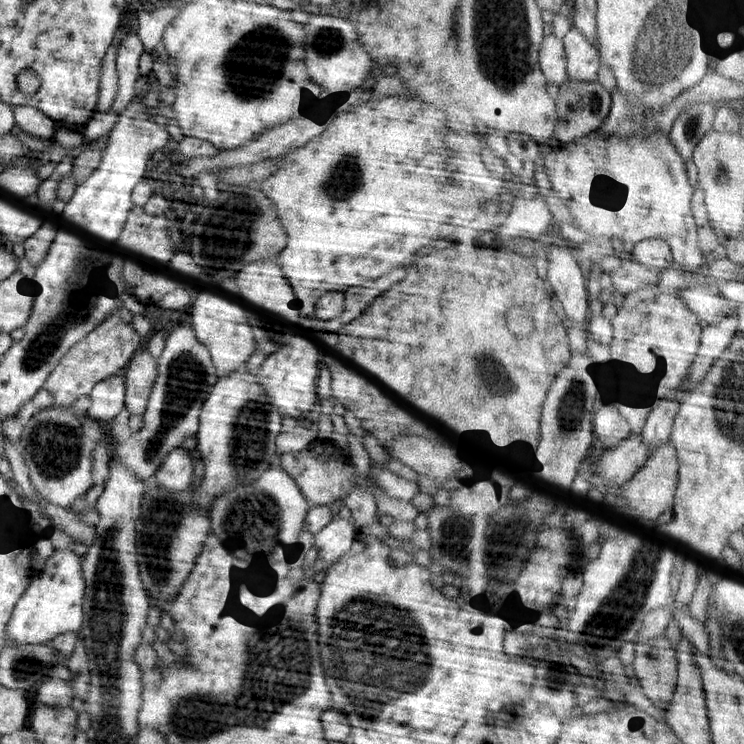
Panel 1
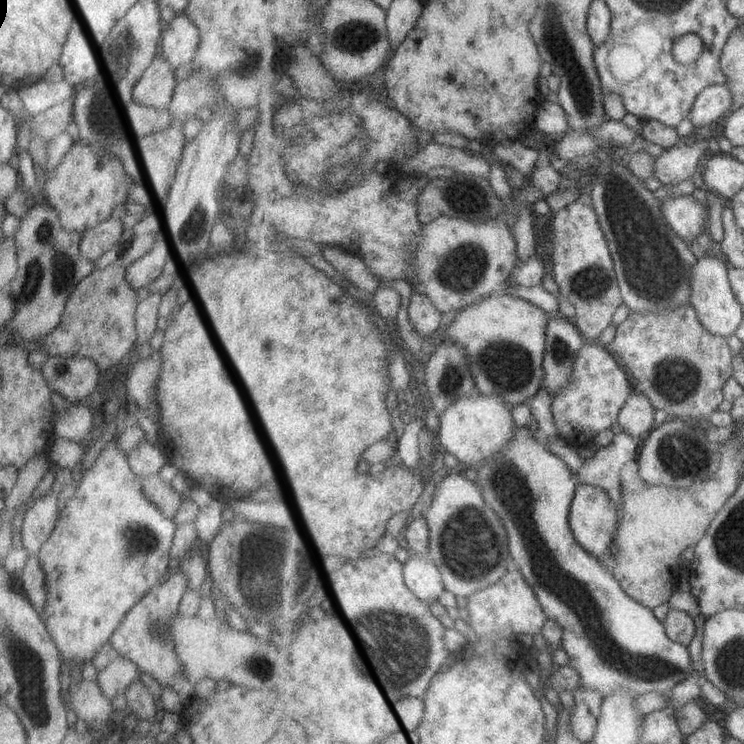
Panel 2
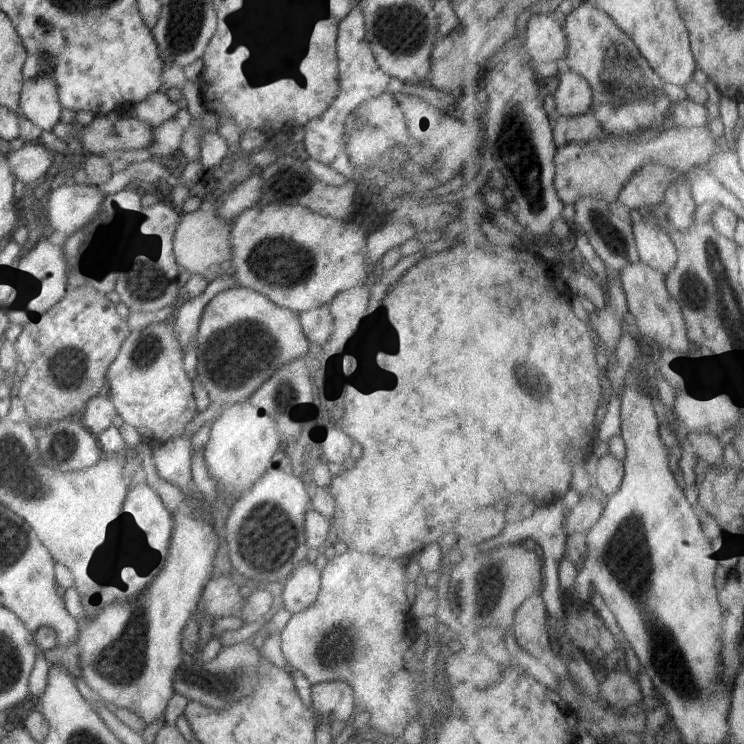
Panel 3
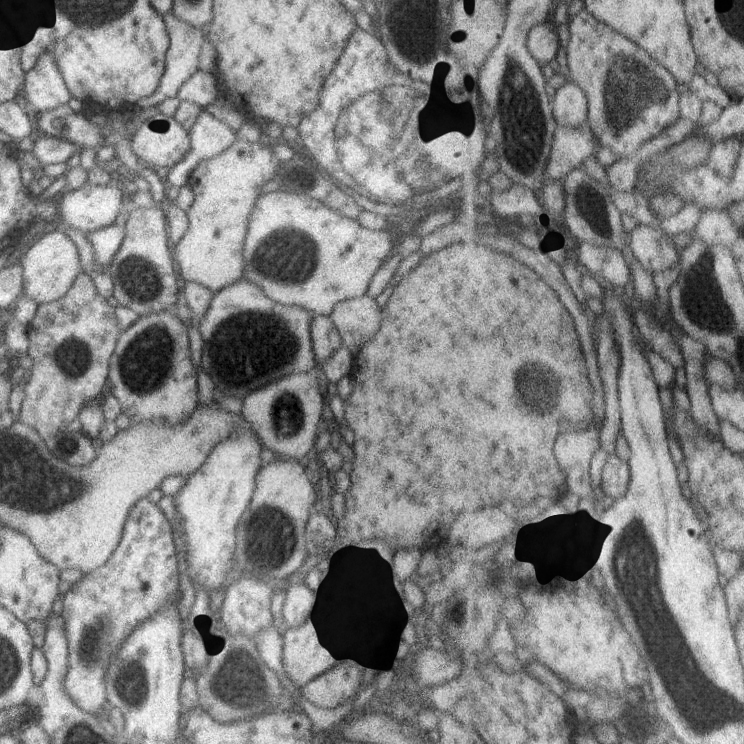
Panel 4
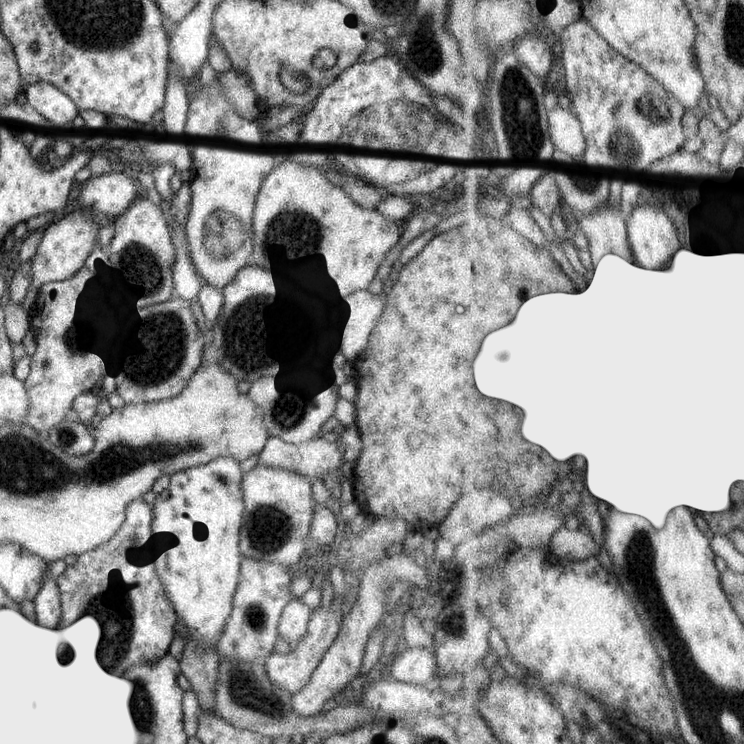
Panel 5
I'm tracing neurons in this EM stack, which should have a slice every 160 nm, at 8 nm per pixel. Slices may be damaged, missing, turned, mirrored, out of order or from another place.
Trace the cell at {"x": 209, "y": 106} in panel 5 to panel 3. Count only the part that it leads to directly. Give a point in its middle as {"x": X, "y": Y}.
{"x": 167, "y": 137}

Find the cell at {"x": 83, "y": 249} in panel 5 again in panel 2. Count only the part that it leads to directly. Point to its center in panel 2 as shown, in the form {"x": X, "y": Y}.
{"x": 711, "y": 294}

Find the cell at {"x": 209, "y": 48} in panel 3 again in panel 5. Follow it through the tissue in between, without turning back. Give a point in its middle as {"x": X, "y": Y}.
{"x": 261, "y": 34}

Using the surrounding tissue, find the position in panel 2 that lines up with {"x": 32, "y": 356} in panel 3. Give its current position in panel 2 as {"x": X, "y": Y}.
{"x": 708, "y": 357}

